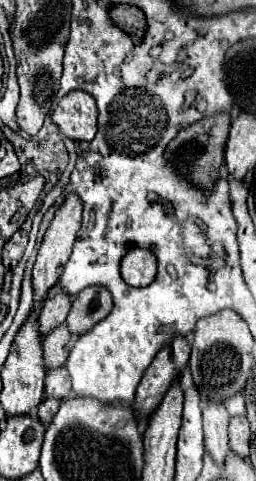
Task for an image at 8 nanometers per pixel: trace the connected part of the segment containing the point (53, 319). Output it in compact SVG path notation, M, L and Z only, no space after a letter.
M63 290L55 292L53 296L47 298L47 304L39 312L39 324L41 324L41 334L47 336L47 332L59 324L65 322L67 314L71 308L71 298Z

